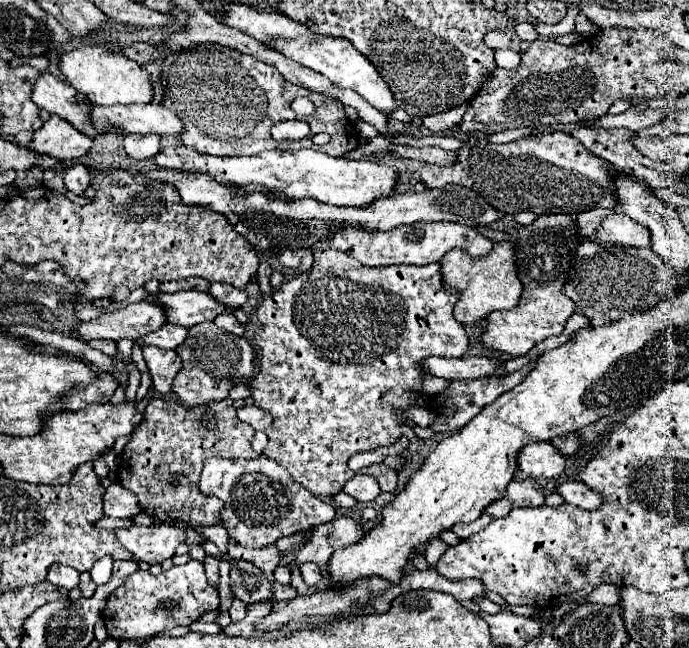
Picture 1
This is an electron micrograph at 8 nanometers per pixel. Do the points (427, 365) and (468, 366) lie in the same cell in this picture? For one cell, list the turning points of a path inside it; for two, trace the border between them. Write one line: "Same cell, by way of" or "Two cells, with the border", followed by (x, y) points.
Same cell, by way of (448, 368)

